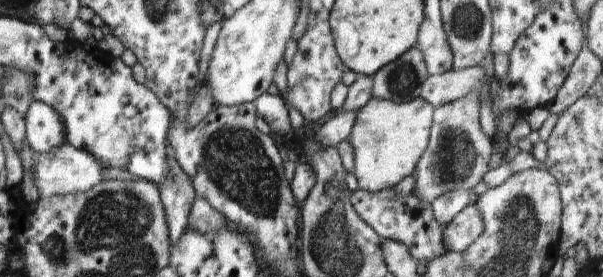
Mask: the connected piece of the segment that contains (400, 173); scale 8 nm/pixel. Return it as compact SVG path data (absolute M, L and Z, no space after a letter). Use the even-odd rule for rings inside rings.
M420 96L411 102L399 103L371 97L366 105L356 112L355 124L349 133L349 142L353 148L353 174L361 190L376 193L383 189L393 189L398 182L412 174L422 157L430 137L430 128L434 109Z

